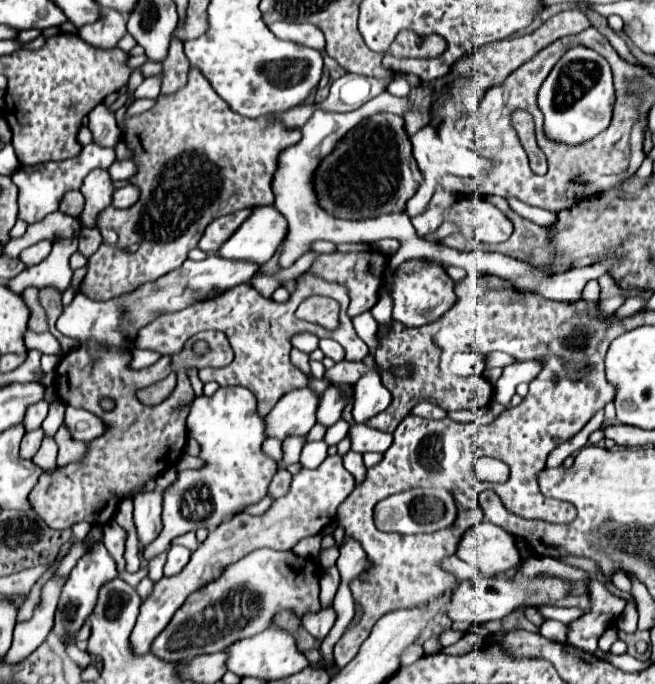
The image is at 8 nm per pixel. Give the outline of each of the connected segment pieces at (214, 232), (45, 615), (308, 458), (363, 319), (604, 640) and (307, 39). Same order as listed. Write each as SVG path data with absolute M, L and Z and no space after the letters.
M242 209L242 211L236 211L236 213L232 213L232 215L226 215L226 217L220 217L220 219L212 221L212 223L206 227L206 231L204 231L202 239L200 239L198 249L202 249L204 253L216 253L218 247L220 247L226 239L230 239L230 235L246 221L246 217L248 217L250 213L252 213L250 209Z
M52 577L44 585L42 603L40 603L40 607L36 607L34 617L26 623L16 625L12 651L6 653L4 665L16 665L16 663L24 661L38 645L44 643L46 635L50 633L50 629L54 625L54 611L56 611L56 603L58 603L58 597L60 597L64 583L66 583L66 579Z
M324 441L306 443L302 449L302 455L300 455L300 465L306 469L316 469L326 459L326 455L328 455L326 451L328 451L328 445Z
M362 313L362 315L354 317L352 323L354 323L354 329L360 335L360 339L366 341L366 345L370 347L370 353L374 355L374 347L378 345L374 339L374 333L378 331L378 323L374 321L374 317L370 313Z
M618 628L607 629L598 641L598 648L603 652L610 651L612 644L618 639Z
M280 21L280 23L272 23L270 31L280 39L294 41L298 45L306 45L306 47L316 49L316 51L324 51L324 47L326 47L322 31L318 31L318 27L308 25L308 23L286 23L286 21Z

